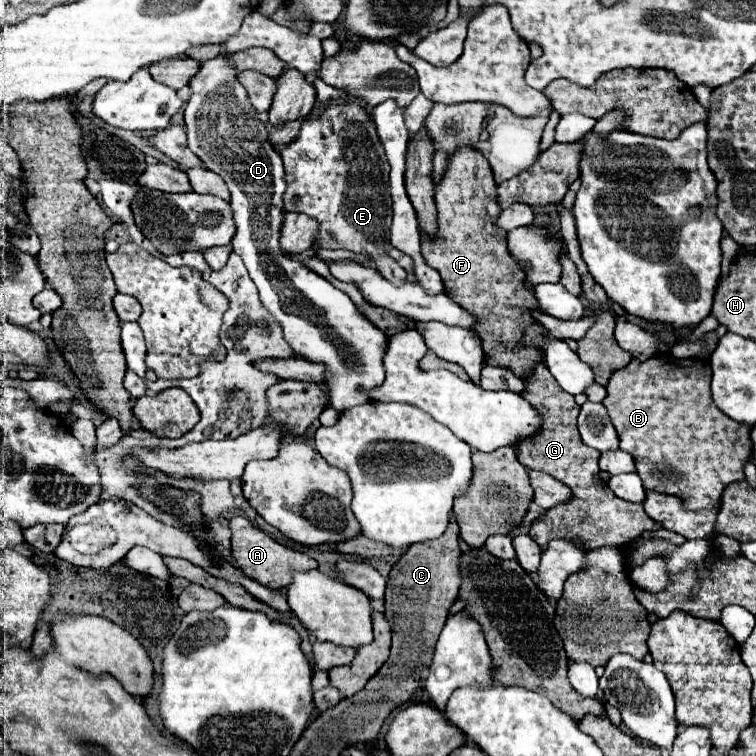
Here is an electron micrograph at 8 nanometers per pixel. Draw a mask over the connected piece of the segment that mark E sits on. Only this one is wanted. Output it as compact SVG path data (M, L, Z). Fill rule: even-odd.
M331 101L325 111L319 115L319 117L309 117L307 123L303 123L301 127L301 133L299 133L299 139L295 143L291 143L289 147L285 147L281 151L281 157L283 157L283 165L285 165L285 181L287 181L287 191L283 195L283 201L285 201L285 211L301 211L313 219L319 221L319 237L317 237L317 245L321 247L327 247L327 249L349 249L353 253L361 253L361 255L367 255L375 261L377 265L377 271L393 285L403 285L407 283L409 275L403 267L399 267L399 263L395 259L391 259L389 255L385 255L385 247L389 245L389 227L391 227L391 215L393 215L393 209L391 209L391 193L389 193L389 163L387 163L387 157L385 157L385 151L383 151L383 145L379 143L379 135L375 131L375 125L371 121L371 117L367 115L367 111L359 105L359 103L337 103L337 101Z

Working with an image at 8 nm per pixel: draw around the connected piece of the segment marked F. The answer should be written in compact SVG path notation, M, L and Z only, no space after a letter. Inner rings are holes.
M471 147L457 149L449 157L449 169L435 189L435 203L437 203L437 211L439 211L439 215L437 215L439 237L437 239L421 237L425 263L439 271L447 295L461 309L469 311L477 319L475 331L483 341L485 363L491 365L491 367L509 369L519 379L527 379L533 373L535 365L543 361L543 351L541 349L521 345L525 327L535 323L535 319L531 317L531 311L539 309L539 303L535 299L535 287L529 287L529 285L523 283L525 281L525 271L519 267L519 263L507 251L507 231L497 225L497 217L503 209L497 201L497 183L493 179L493 173L491 173L491 167L489 167L487 159Z

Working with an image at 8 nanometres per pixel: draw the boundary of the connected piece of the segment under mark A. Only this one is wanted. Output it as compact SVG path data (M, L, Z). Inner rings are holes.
M233 517L229 523L229 529L233 533L231 537L231 555L235 561L235 567L239 567L247 577L271 587L271 589L281 589L291 585L291 571L311 571L317 569L317 561L307 557L301 551L293 551L275 539L271 539L267 533L261 529L253 527L245 517Z

